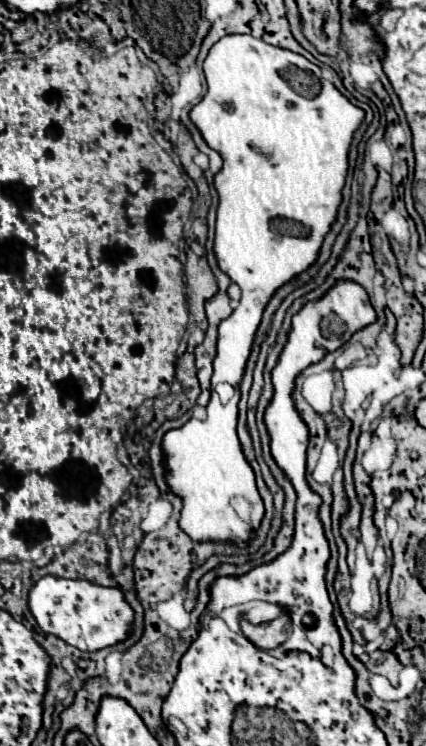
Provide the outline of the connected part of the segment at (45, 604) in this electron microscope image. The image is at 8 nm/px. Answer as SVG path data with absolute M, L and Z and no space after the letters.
M46 575L32 585L30 595L28 595L28 609L44 633L52 633L52 635L60 637L62 641L66 641L68 645L78 647L82 651L98 651L98 649L110 647L118 641L124 641L126 635L130 633L130 625L132 625L132 617L134 617L134 611L124 601L124 593L120 589L98 587L98 585L84 581L84 579L82 581L60 579L54 575Z

